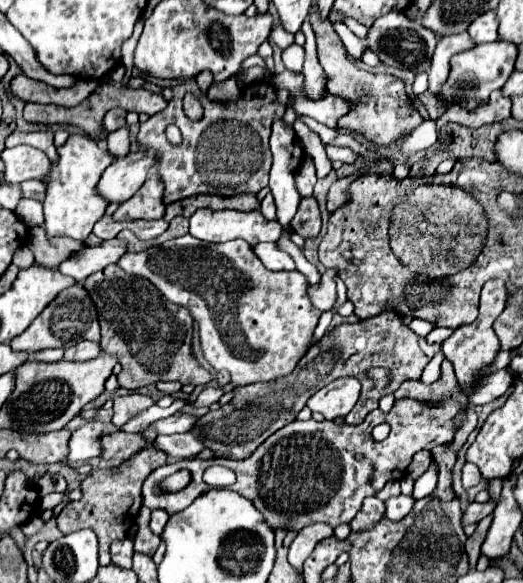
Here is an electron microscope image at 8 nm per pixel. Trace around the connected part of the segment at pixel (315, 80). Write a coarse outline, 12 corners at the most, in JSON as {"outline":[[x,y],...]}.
{"outline":[[309,19],[305,33],[305,91],[321,97],[325,73],[315,59],[315,33]]}

